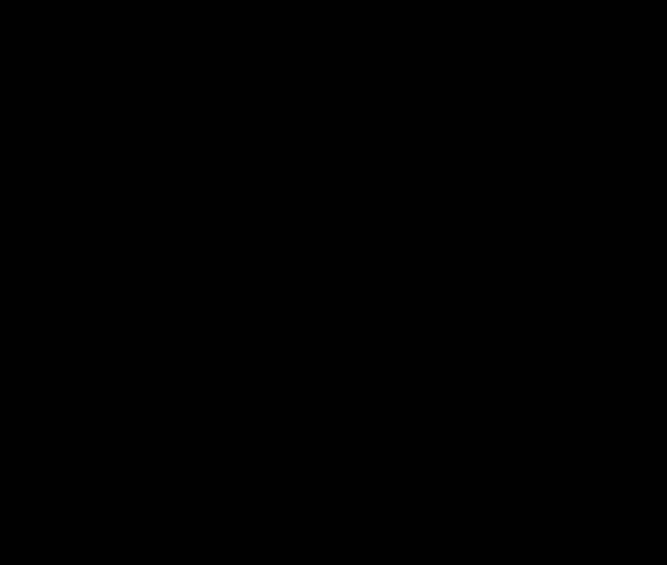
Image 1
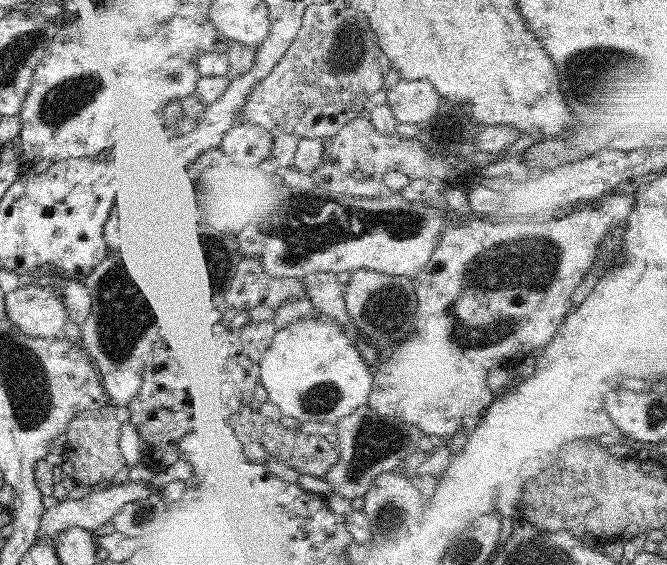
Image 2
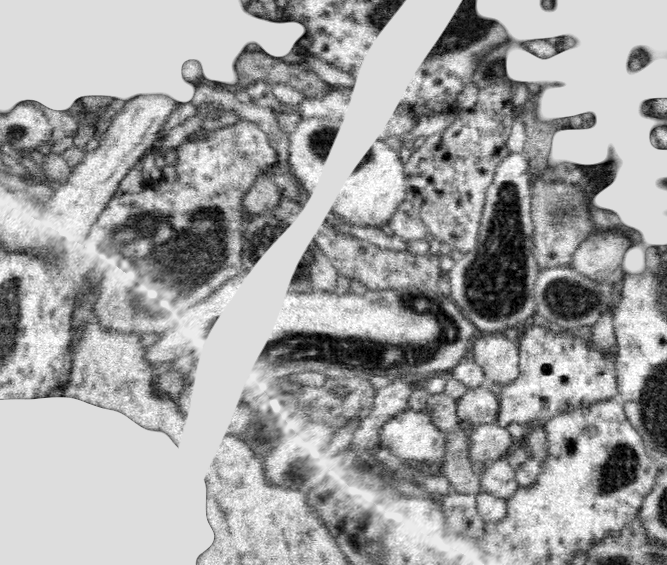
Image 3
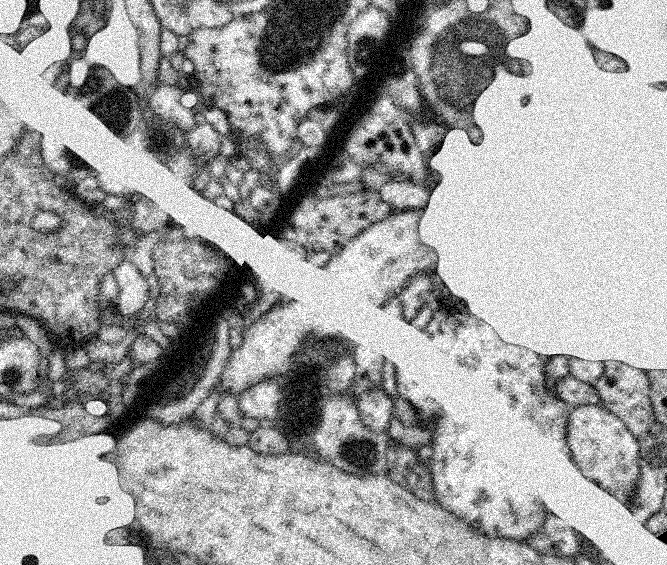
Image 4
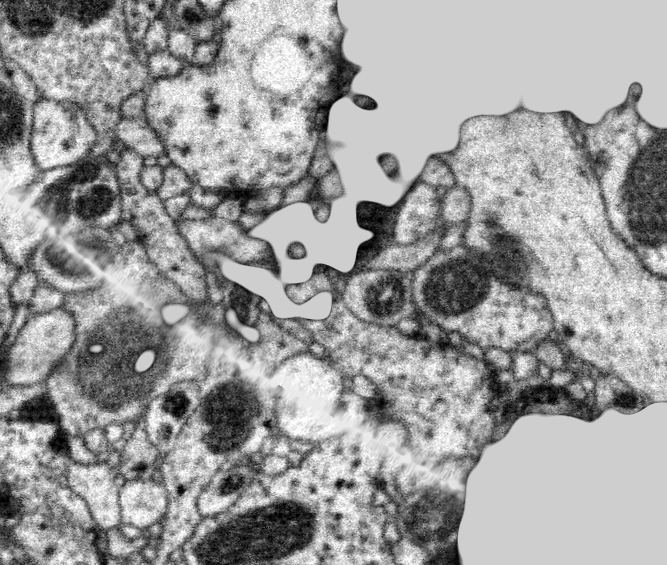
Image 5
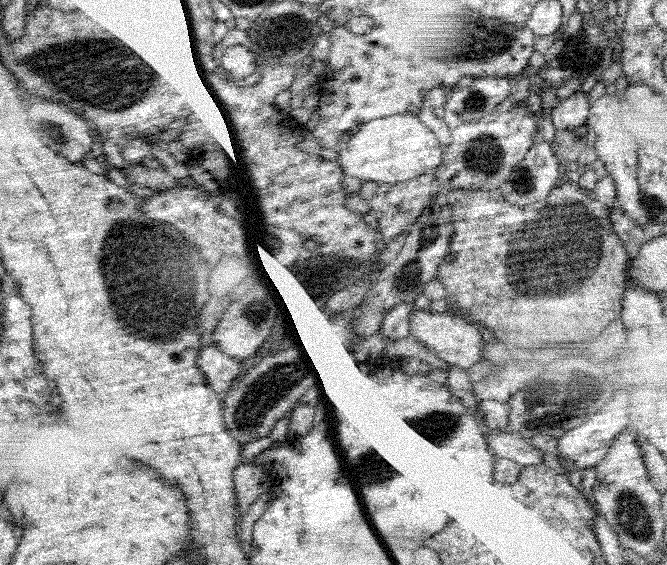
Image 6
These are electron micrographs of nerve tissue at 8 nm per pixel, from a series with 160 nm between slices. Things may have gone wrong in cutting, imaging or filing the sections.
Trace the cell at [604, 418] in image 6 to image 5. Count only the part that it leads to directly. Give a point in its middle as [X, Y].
[62, 132]

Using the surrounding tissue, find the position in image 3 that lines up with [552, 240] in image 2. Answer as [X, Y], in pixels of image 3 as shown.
[138, 313]

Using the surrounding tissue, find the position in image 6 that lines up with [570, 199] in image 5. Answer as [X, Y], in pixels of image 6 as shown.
[66, 326]

